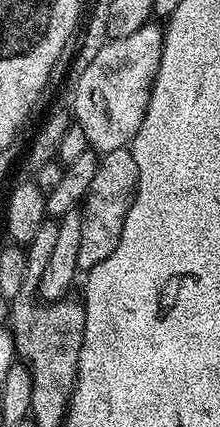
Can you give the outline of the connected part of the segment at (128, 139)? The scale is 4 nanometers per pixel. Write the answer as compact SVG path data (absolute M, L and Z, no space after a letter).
M156 23L144 24L135 34L127 34L127 38L109 40L99 50L99 54L91 59L91 64L79 72L77 85L73 88L72 115L75 117L76 127L83 130L88 147L104 154L111 150L132 145L135 134L147 114L149 95L153 89L153 83L159 70L161 61L161 47L165 41L164 31L156 28Z

